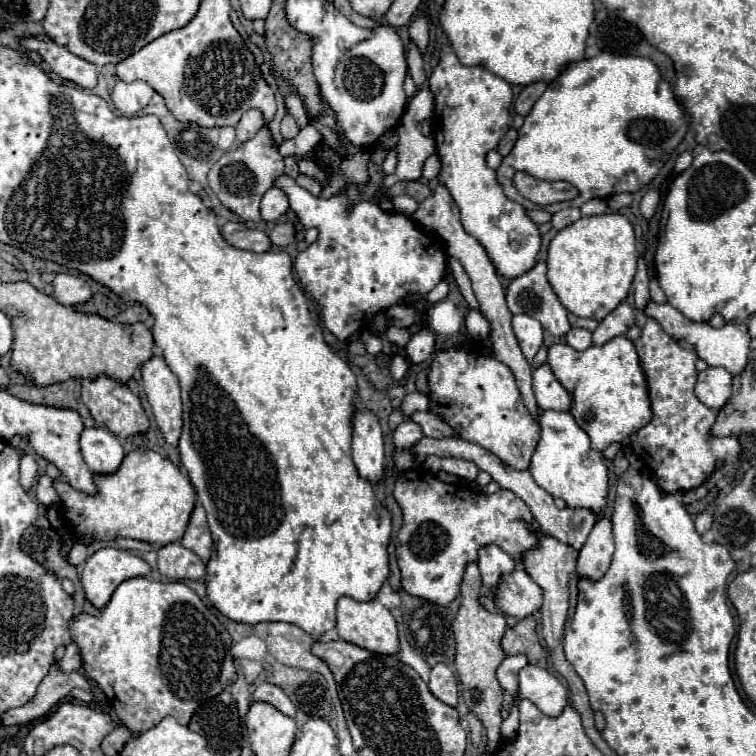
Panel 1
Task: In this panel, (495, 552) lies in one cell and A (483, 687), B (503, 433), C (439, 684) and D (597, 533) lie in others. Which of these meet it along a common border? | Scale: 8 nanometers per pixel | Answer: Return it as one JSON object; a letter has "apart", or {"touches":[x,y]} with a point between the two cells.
{"A":{"touches":[480,574]},"B":"apart","C":"apart","D":"apart"}

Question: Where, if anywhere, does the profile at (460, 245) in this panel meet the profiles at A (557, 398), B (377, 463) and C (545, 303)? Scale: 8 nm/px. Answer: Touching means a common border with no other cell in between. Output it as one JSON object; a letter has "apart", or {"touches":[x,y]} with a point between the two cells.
{"A":{"touches":[534,392]},"B":"apart","C":{"touches":[507,305]}}

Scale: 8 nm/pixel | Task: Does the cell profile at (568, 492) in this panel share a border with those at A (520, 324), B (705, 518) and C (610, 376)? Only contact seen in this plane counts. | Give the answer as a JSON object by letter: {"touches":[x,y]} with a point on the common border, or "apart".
{"A":"apart","B":"apart","C":{"touches":[584,431]}}

